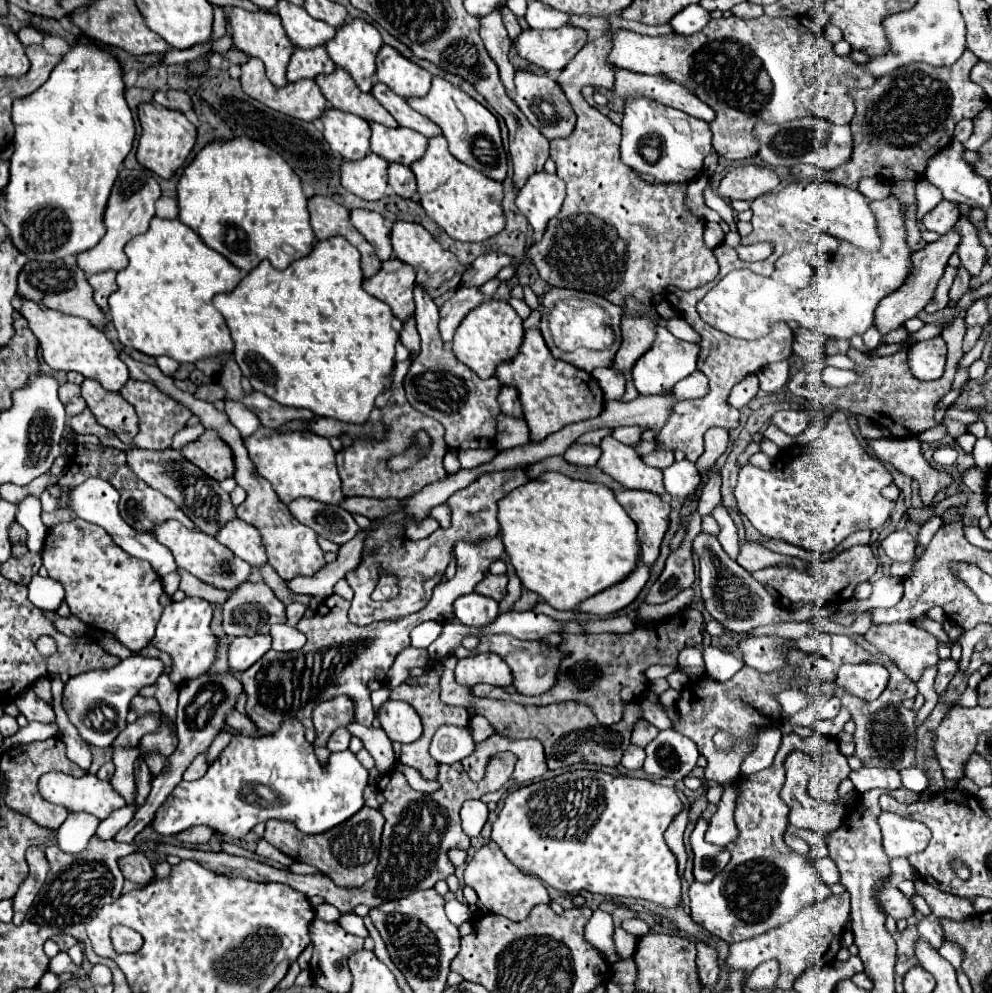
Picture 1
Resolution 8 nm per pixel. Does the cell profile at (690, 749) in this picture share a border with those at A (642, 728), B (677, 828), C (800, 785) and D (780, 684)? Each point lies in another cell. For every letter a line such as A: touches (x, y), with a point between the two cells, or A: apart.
A: touches (651, 740)
B: apart
C: apart
D: touches (687, 737)

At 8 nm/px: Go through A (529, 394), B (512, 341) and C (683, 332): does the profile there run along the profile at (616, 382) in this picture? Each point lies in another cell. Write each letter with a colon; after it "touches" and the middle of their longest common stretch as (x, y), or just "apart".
A: touches (599, 386)
B: apart
C: apart

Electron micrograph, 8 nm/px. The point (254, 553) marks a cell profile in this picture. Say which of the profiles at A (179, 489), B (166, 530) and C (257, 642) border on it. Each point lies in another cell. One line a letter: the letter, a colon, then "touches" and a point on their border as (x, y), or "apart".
A: touches (224, 525)
B: touches (232, 552)
C: apart

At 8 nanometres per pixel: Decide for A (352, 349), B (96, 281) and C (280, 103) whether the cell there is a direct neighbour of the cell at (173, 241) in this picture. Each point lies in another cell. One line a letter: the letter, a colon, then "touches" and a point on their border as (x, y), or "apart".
A: touches (223, 315)
B: touches (110, 294)
C: apart

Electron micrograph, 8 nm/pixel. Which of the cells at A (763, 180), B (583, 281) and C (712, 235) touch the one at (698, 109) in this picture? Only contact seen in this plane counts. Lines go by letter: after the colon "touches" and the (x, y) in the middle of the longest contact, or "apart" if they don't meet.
A: apart
B: touches (614, 78)
C: apart

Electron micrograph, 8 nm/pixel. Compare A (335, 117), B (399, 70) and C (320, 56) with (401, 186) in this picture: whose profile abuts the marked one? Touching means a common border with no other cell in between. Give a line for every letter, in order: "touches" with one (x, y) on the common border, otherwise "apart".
A: apart
B: apart
C: apart

